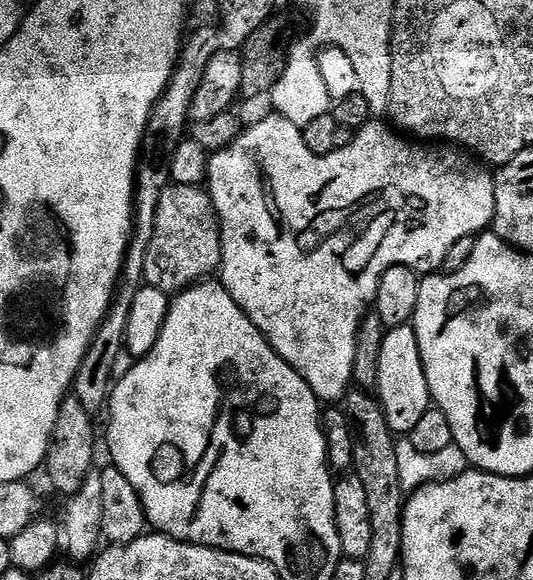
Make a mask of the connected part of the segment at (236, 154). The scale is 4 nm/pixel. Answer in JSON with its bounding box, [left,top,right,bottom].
[205,113,495,405]

